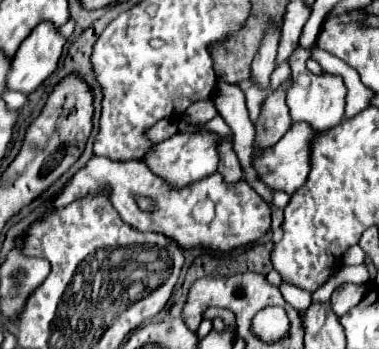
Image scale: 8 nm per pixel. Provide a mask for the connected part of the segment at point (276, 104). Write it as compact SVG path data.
M285 82L261 104L261 112L255 126L255 142L253 148L269 148L281 140L281 136L291 128L289 124L289 108L285 104L285 92L291 82Z

